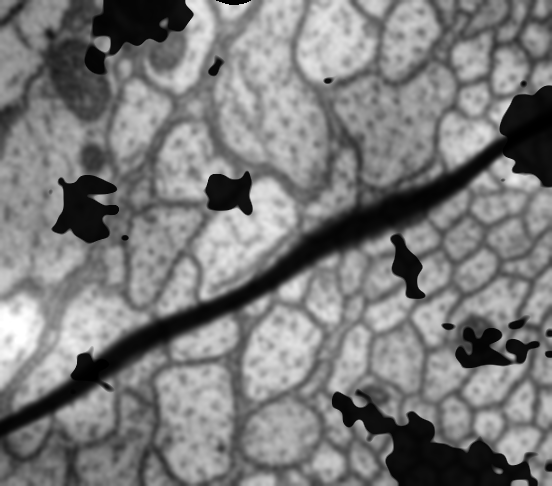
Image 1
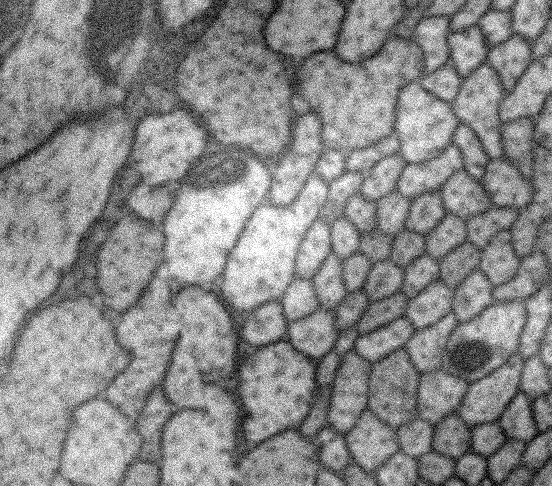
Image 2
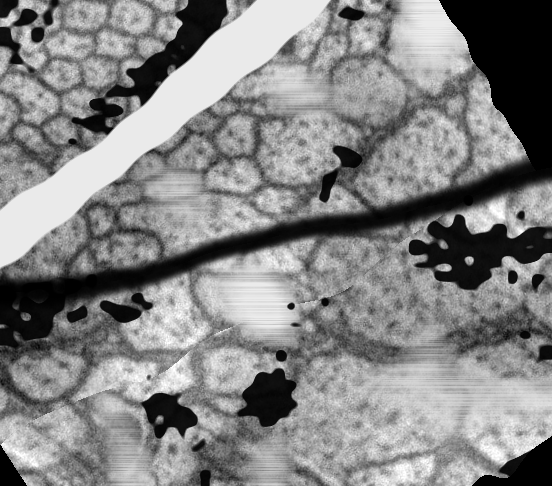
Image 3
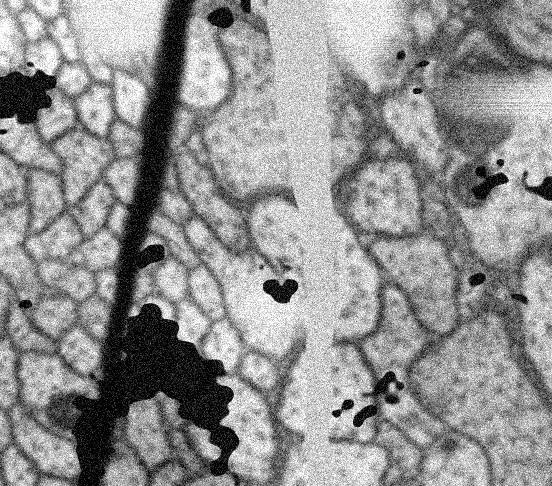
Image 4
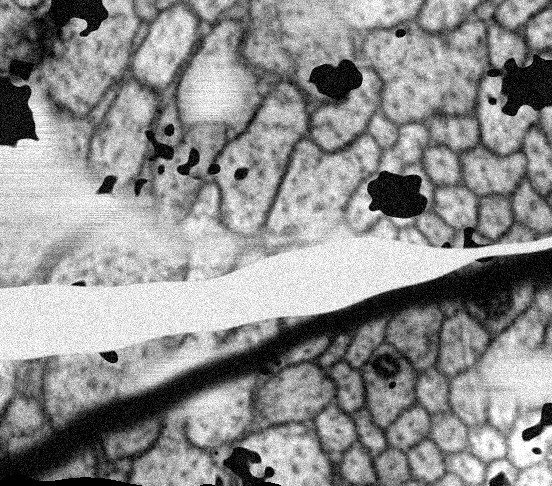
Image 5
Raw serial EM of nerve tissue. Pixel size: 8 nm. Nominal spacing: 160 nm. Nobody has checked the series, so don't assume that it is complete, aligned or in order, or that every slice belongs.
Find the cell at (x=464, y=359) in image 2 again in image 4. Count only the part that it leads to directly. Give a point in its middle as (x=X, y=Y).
(x=65, y=402)

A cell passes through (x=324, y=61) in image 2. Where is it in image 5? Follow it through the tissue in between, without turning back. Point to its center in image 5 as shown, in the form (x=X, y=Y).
(x=418, y=70)

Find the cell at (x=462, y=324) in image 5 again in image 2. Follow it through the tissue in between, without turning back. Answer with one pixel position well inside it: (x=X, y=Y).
(x=440, y=393)

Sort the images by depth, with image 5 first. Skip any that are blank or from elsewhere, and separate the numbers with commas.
5, 3, 1, 4, 2

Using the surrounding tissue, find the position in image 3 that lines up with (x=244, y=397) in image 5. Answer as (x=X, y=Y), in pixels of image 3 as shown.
(x=391, y=124)

